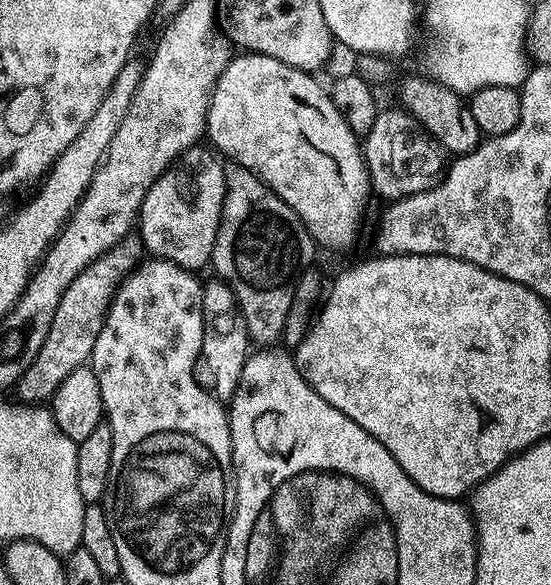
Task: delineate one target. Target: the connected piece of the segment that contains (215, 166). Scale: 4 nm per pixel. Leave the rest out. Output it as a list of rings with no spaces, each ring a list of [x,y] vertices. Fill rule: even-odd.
[[[186,148],[171,162],[145,194],[145,202],[137,217],[138,239],[143,241],[144,249],[152,257],[168,260],[194,273],[198,273],[199,268],[206,269],[211,263],[227,193],[220,157],[204,148]]]

